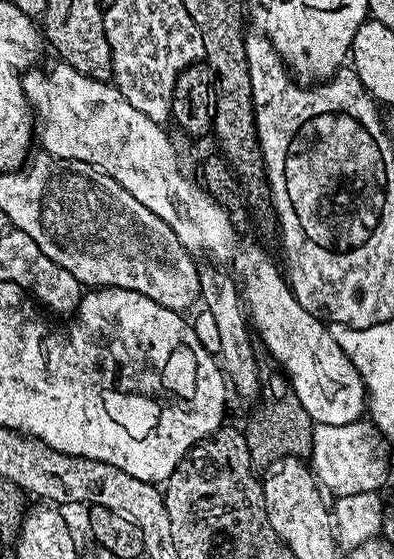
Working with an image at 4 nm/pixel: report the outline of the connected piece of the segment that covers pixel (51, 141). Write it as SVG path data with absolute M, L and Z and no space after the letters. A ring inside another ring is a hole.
M58 61L58 62L55 62L55 64L56 64L56 65L55 65L55 67L54 67L54 68L52 68L52 69L51 69L51 71L34 71L34 70L35 70L35 69L30 69L30 70L27 70L27 71L26 71L26 72L25 72L25 74L23 74L23 76L22 76L22 91L23 91L23 93L25 93L25 95L26 95L26 101L27 101L27 104L29 104L29 106L30 106L30 107L31 107L31 108L32 108L32 111L33 111L33 114L34 114L34 115L35 115L35 116L36 116L36 123L37 123L37 126L38 126L38 123L39 123L39 125L40 125L40 126L42 126L42 128L40 128L40 129L39 129L39 131L38 131L38 128L37 128L37 131L36 131L36 135L37 135L37 138L38 138L38 135L39 135L39 137L40 137L40 138L42 138L42 147L41 147L41 150L42 150L42 151L43 151L43 152L45 152L45 154L48 154L48 155L55 155L55 156L56 156L56 158L58 158L58 159L71 159L71 160L72 160L72 161L84 161L84 162L85 162L85 163L87 163L87 164L88 164L88 165L92 165L92 166L93 166L93 167L94 167L94 168L95 168L95 169L96 169L96 170L97 170L97 171L103 171L103 173L104 173L104 174L105 174L105 175L107 175L107 176L108 176L108 177L112 177L112 178L113 178L113 179L115 179L115 180L116 180L116 182L118 182L118 183L119 183L119 184L120 184L120 185L124 185L124 189L128 189L128 193L132 193L132 197L136 197L136 201L140 201L140 205L148 205L148 209L152 209L152 213L156 213L156 217L160 217L160 221L164 221L164 222L165 222L165 223L166 223L166 224L168 224L168 226L170 226L170 228L171 228L171 229L172 229L172 233L176 233L176 237L180 237L180 241L181 241L181 242L182 242L182 244L183 244L183 245L185 245L185 247L186 247L186 249L187 249L187 251L189 251L189 252L191 252L191 253L197 253L197 251L207 251L207 253L208 253L208 254L210 254L210 255L211 255L211 257L212 257L212 258L214 258L214 259L215 259L215 260L214 260L214 259L211 259L211 260L213 260L213 262L214 262L214 263L215 263L215 264L218 264L218 265L226 265L226 264L222 264L222 263L230 263L230 267L231 267L231 268L230 268L230 267L229 267L229 270L230 270L230 271L231 271L231 272L232 272L232 275L233 275L233 278L234 278L234 279L235 279L235 280L236 280L236 283L237 283L237 286L238 286L238 287L239 287L239 288L240 288L240 299L241 299L241 301L242 301L242 303L243 303L243 304L244 304L244 310L245 310L245 312L246 312L246 314L247 314L247 316L248 316L248 323L249 323L249 326L250 326L250 327L251 327L251 328L253 328L253 330L254 330L254 331L255 331L255 332L256 332L256 335L257 335L257 338L258 338L258 339L259 339L259 340L260 340L260 343L261 343L261 339L260 339L260 338L262 338L262 343L263 343L263 345L264 345L264 346L266 346L266 351L267 351L267 353L268 353L268 354L270 354L270 355L271 355L271 357L272 357L272 358L274 358L274 359L275 359L275 361L276 361L276 362L278 362L278 363L279 363L279 365L280 365L280 366L282 366L282 367L279 367L279 368L280 368L280 371L281 371L281 374L283 374L283 375L285 375L285 376L286 376L286 378L287 378L287 379L289 379L289 381L290 381L290 387L291 387L291 389L292 389L292 390L293 390L293 391L294 391L294 392L295 392L295 393L296 393L296 397L300 397L300 405L304 405L304 409L305 409L305 410L306 410L306 412L307 412L307 413L308 413L308 417L312 417L312 418L313 418L313 419L314 419L314 422L315 422L315 424L320 424L320 423L323 423L323 424L324 424L324 425L348 425L348 424L349 424L349 423L356 423L356 422L359 422L359 420L361 420L361 419L362 419L362 418L363 418L363 415L364 415L364 412L365 412L365 411L366 411L366 410L367 410L367 407L368 407L368 392L367 392L367 390L366 390L366 382L365 382L365 381L364 381L364 380L362 380L362 378L361 378L361 377L360 377L360 373L359 373L359 372L358 372L358 371L357 371L357 370L356 370L356 369L355 369L355 368L354 368L354 362L353 362L353 361L352 361L352 360L350 360L350 358L349 358L349 357L347 357L347 356L346 356L346 354L345 354L345 353L344 353L344 349L340 349L340 345L336 345L336 341L335 341L335 340L334 340L334 338L333 338L333 337L332 337L332 333L331 333L331 332L330 332L330 329L329 329L329 326L327 326L327 324L326 324L326 323L325 323L325 322L323 322L323 320L320 320L320 319L317 319L317 317L315 317L315 316L314 316L314 315L313 315L313 314L312 314L312 313L308 313L308 309L304 309L304 305L300 305L300 301L296 301L296 297L295 297L295 296L294 296L294 294L292 294L292 293L291 293L291 291L290 291L290 285L289 285L289 282L288 282L288 279L287 279L287 276L286 276L286 275L285 275L285 274L283 274L283 272L282 272L282 271L281 271L281 270L280 270L280 267L279 267L279 271L280 271L280 272L278 272L278 267L277 267L277 265L276 265L276 264L274 264L274 263L273 263L273 261L272 261L272 260L270 260L270 259L269 259L269 257L268 257L268 256L266 256L266 255L265 255L265 253L264 253L264 252L262 252L262 251L261 251L261 249L260 249L260 248L258 248L258 247L253 247L253 245L252 245L252 244L250 244L250 243L241 243L241 241L242 241L242 239L241 239L241 238L240 238L240 235L239 235L239 234L238 234L238 233L237 233L237 232L235 232L235 231L234 231L234 229L233 229L233 227L232 227L232 225L231 225L231 224L230 224L230 221L228 221L228 215L226 215L226 213L225 213L225 211L224 211L224 209L222 209L222 208L221 208L221 207L220 207L220 205L218 205L218 204L217 204L217 203L216 203L216 201L215 201L215 200L214 200L214 199L213 199L213 197L212 197L212 196L210 196L210 195L209 195L209 193L208 193L208 192L207 192L207 191L206 191L206 190L205 190L205 189L203 189L203 188L202 188L202 187L201 187L201 186L199 186L199 184L198 184L198 183L197 183L197 182L195 182L195 184L194 184L194 183L193 183L193 181L192 181L192 180L190 180L190 179L189 179L189 177L188 177L188 176L186 176L186 175L185 175L185 173L184 173L184 172L182 172L182 167L181 167L181 165L180 165L180 164L178 164L178 155L177 155L177 153L176 153L176 152L174 152L174 147L173 147L173 145L172 145L172 144L170 144L170 139L169 139L169 137L168 137L168 136L166 136L166 131L165 131L165 130L166 130L166 129L167 129L167 128L166 128L166 127L165 127L165 126L163 126L163 124L161 124L161 123L157 123L157 122L156 122L156 121L152 121L152 117L144 117L144 113L140 113L140 109L135 109L135 108L134 108L134 106L132 106L132 105L131 105L131 104L130 104L130 102L128 102L128 100L127 100L127 99L125 99L125 97L123 97L123 96L122 96L122 94L121 94L121 93L119 93L119 92L118 92L118 89L117 89L117 87L115 87L115 86L114 86L114 84L113 84L113 82L110 82L110 81L107 81L107 80L105 80L105 79L93 79L93 78L92 78L92 77L88 77L88 76L87 76L87 75L85 75L85 74L84 74L84 73L80 73L80 72L79 72L79 71L77 71L77 70L76 70L76 69L72 69L72 68L71 68L71 67L69 67L69 65L67 65L67 64L66 64L66 63L64 63L64 62L61 62L61 61Z

